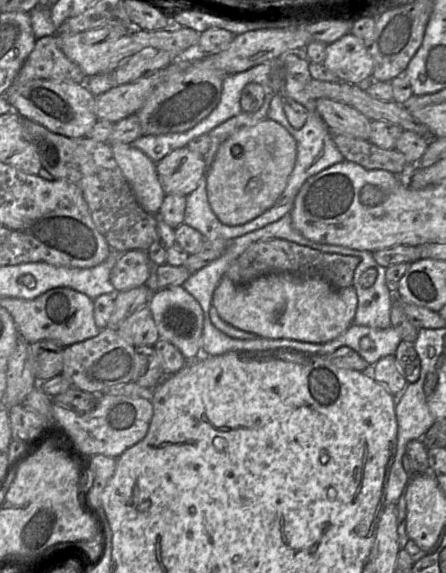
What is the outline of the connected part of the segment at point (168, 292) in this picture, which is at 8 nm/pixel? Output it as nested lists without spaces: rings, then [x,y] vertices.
[[[183,286],[167,287],[155,291],[150,296],[147,305],[152,313],[159,338],[176,346],[187,361],[203,356],[204,312],[198,301]]]

